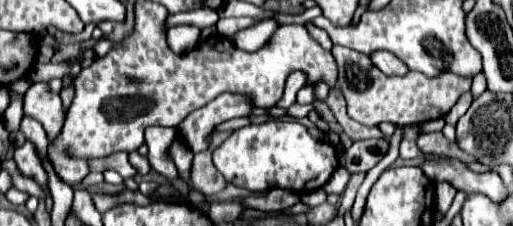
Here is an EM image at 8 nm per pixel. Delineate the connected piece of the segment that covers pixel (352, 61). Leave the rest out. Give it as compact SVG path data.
M333 45L331 49L337 65L339 65L339 89L347 101L349 117L369 125L379 127L379 123L389 121L393 125L419 125L437 117L443 117L451 111L451 107L457 103L457 99L471 89L471 77L453 75L451 71L445 71L437 77L425 77L423 73L407 73L403 77L389 77L381 73L367 55L351 51L347 47Z

